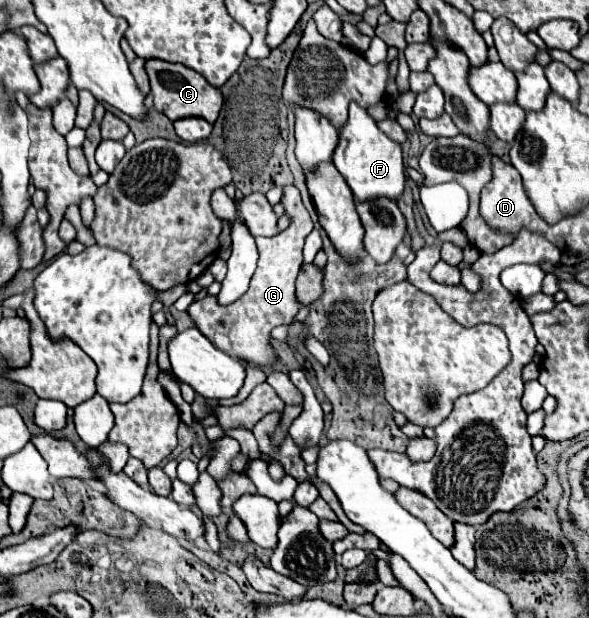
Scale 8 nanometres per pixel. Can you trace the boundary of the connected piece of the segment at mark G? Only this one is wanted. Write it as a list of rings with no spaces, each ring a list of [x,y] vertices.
[[[289,185],[285,187],[285,195],[283,195],[283,207],[285,211],[293,217],[289,229],[281,231],[279,235],[267,239],[267,237],[257,237],[255,243],[259,247],[259,265],[257,271],[251,279],[249,291],[235,301],[233,305],[219,305],[215,301],[215,297],[205,297],[201,301],[195,301],[189,305],[189,315],[195,323],[195,327],[221,351],[255,363],[255,365],[263,365],[263,363],[271,363],[275,361],[275,351],[269,345],[269,333],[277,327],[277,325],[289,325],[297,311],[299,311],[299,303],[295,299],[295,279],[297,273],[301,269],[303,263],[303,243],[305,237],[313,231],[313,223],[311,217],[307,213],[307,209],[301,203],[301,195],[299,191]]]

